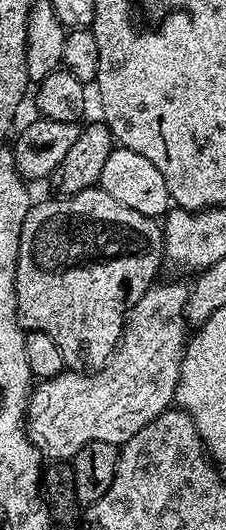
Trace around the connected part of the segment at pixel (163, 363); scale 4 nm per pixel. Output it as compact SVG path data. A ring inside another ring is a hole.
M155 283L130 308L126 315L126 326L122 329L122 340L118 349L99 372L84 373L63 370L50 380L41 381L31 391L30 405L26 407L26 431L30 433L38 451L50 462L70 462L75 454L88 442L108 442L119 446L128 442L148 422L174 404L176 386L180 378L182 355L188 343L188 321L186 303L189 287L182 284Z

